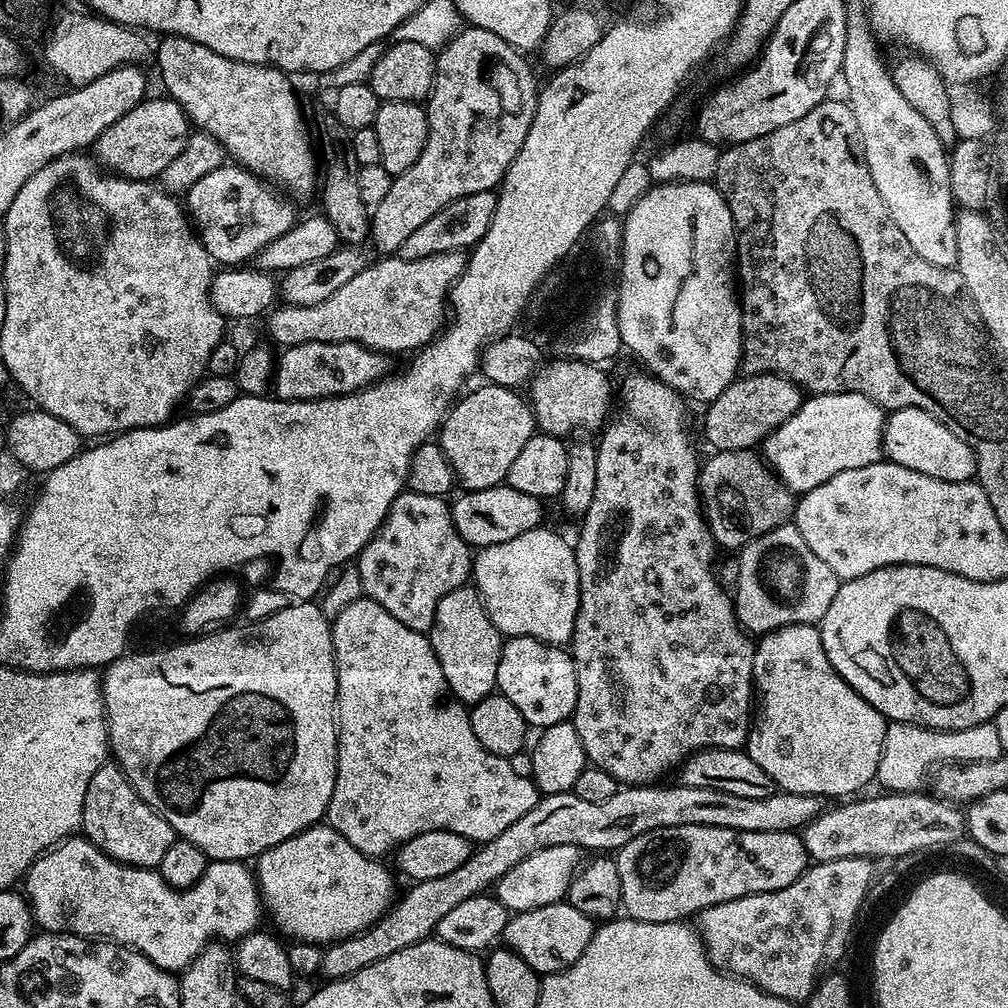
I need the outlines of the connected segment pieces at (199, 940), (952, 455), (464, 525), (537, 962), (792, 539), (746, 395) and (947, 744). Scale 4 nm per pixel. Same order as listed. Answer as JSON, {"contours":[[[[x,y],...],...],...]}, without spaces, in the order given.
{"contours":[[[[73,834],[38,857],[24,873],[23,884],[23,895],[32,907],[32,919],[39,927],[40,924],[44,927],[41,929],[45,933],[69,932],[72,936],[123,944],[150,958],[150,962],[162,971],[173,974],[183,973],[191,960],[210,942],[238,942],[261,927],[262,901],[256,877],[247,863],[238,860],[211,861],[194,886],[171,888],[160,877],[159,871],[119,864],[83,835]]],[[[897,408],[887,413],[884,422],[884,456],[898,466],[906,466],[906,470],[918,470],[918,474],[926,474],[930,478],[938,478],[946,482],[962,482],[970,480],[976,474],[977,449],[972,449],[973,445],[962,438],[956,437],[938,418],[926,414],[926,410],[917,408]]],[[[507,482],[498,486],[490,486],[486,490],[467,490],[451,501],[452,524],[468,547],[479,550],[486,546],[498,546],[498,542],[510,542],[510,538],[518,538],[518,534],[526,534],[526,530],[541,527],[545,505],[530,494],[522,494],[514,490]]],[[[561,902],[509,915],[502,940],[511,952],[518,954],[518,958],[522,958],[522,962],[529,964],[535,972],[551,974],[566,971],[571,964],[578,962],[578,958],[582,958],[586,946],[590,946],[593,931],[591,916]]],[[[795,523],[779,524],[774,530],[756,536],[739,549],[740,569],[736,572],[736,592],[734,603],[736,616],[744,631],[749,634],[765,634],[776,628],[786,628],[795,624],[819,625],[820,620],[830,610],[830,602],[834,602],[834,594],[839,590],[842,581],[806,546],[806,538],[796,528]]],[[[764,372],[760,376],[741,375],[732,381],[729,388],[722,390],[722,394],[718,394],[716,400],[707,405],[708,413],[704,416],[704,436],[713,444],[711,447],[717,452],[743,448],[755,449],[774,429],[782,426],[786,418],[794,415],[801,403],[802,389],[793,380],[788,380],[784,376],[775,376],[769,372]]],[[[889,723],[886,728],[884,749],[880,755],[879,783],[885,784],[888,790],[916,790],[921,787],[920,779],[931,766],[949,764],[971,764],[983,760],[993,760],[1002,755],[1000,732],[995,723],[979,724],[961,732],[933,732],[919,728],[917,724]]]]}

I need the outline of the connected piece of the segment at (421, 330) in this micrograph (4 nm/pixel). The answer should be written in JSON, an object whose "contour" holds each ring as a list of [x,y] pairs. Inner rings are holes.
{"contour":[[[443,252],[413,260],[404,260],[400,255],[393,254],[377,261],[377,264],[376,261],[369,263],[367,268],[354,274],[354,278],[346,282],[346,286],[330,294],[326,302],[318,302],[318,306],[301,308],[280,306],[269,311],[266,316],[269,338],[284,348],[298,346],[302,342],[354,342],[385,354],[393,354],[392,352],[412,354],[425,344],[432,343],[445,327],[446,305],[450,300],[452,285],[464,272],[465,253]]]}

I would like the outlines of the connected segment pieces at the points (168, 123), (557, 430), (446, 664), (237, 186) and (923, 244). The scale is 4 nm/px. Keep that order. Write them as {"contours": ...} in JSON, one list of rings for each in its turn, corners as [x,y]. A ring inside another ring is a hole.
{"contours":[[[[145,98],[141,104],[134,106],[134,110],[130,110],[130,114],[124,114],[122,118],[118,118],[118,122],[114,122],[114,126],[110,126],[110,130],[106,130],[96,139],[94,156],[101,169],[117,176],[125,176],[127,180],[152,182],[161,177],[166,166],[170,162],[174,162],[174,158],[182,153],[183,148],[188,144],[190,135],[188,115],[184,113],[182,106],[178,106],[178,102],[174,102],[170,98],[163,98],[164,100],[152,99]]],[[[563,359],[553,364],[545,363],[530,381],[530,403],[536,416],[536,427],[541,433],[561,438],[571,437],[572,431],[576,434],[599,433],[609,419],[612,400],[614,404],[614,384],[603,372],[603,367],[584,360]]],[[[475,587],[450,590],[450,594],[446,594],[442,602],[438,602],[438,610],[434,610],[430,639],[434,654],[442,666],[442,674],[446,674],[448,689],[461,704],[477,704],[482,702],[482,698],[497,691],[502,634],[496,629],[494,622],[490,622],[484,608],[484,599]]],[[[223,166],[198,179],[186,193],[186,212],[200,243],[220,266],[240,266],[251,261],[274,238],[291,231],[298,215],[273,185],[239,166]]],[[[849,3],[842,81],[848,87],[846,102],[860,127],[870,178],[874,178],[874,186],[898,230],[914,246],[914,254],[943,268],[955,268],[958,205],[952,199],[949,153],[930,122],[902,98],[902,90],[894,86],[889,65],[880,61],[876,44],[878,37],[868,22],[867,7],[863,3]]]]}

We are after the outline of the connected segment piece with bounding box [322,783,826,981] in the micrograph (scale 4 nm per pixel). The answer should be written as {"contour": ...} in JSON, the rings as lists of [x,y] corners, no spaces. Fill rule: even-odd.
{"contour":[[[677,783],[676,788],[660,787],[664,786],[624,786],[607,802],[586,802],[573,791],[544,796],[534,810],[526,810],[526,814],[522,814],[514,826],[506,826],[498,838],[483,841],[458,870],[442,878],[415,881],[412,889],[405,896],[403,893],[377,924],[356,936],[327,945],[324,948],[323,979],[341,980],[350,974],[358,974],[358,970],[382,962],[382,958],[390,958],[390,954],[398,954],[398,950],[406,950],[406,946],[414,946],[414,942],[429,939],[443,916],[454,910],[458,902],[487,893],[506,870],[514,870],[522,858],[530,858],[530,854],[538,854],[538,850],[546,850],[546,846],[593,848],[593,853],[608,854],[650,830],[695,824],[743,832],[790,832],[803,829],[826,808],[821,797],[779,790],[770,798],[738,798],[738,794],[726,794],[726,790],[695,788],[681,783]]]}

